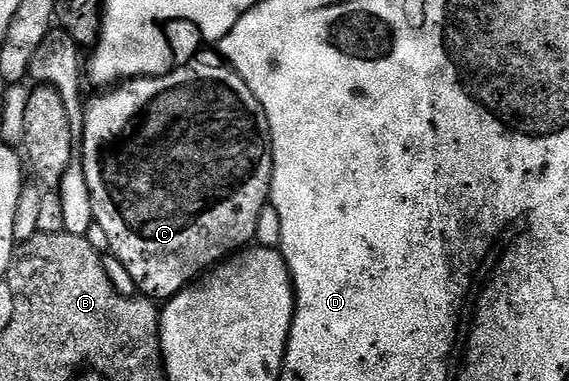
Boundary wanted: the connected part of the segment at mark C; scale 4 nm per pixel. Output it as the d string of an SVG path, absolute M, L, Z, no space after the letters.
M193 60L190 64L174 67L163 76L139 76L136 80L126 80L116 86L110 87L102 96L97 96L93 101L91 99L85 104L86 126L83 128L83 138L79 142L79 161L82 164L83 174L86 175L88 189L91 194L91 206L93 207L93 224L101 227L101 232L105 235L105 240L109 243L108 251L118 259L119 262L127 268L134 284L137 286L137 292L140 295L154 302L168 302L172 296L177 296L184 288L189 287L194 280L198 279L202 274L209 271L210 268L221 263L222 260L242 251L246 246L254 243L257 227L259 226L259 214L263 214L263 210L270 207L271 197L269 191L273 185L273 145L269 143L269 123L263 114L263 106L259 106L259 102L255 98L255 94L251 94L251 90L243 82L243 78L239 78L239 74L234 72L232 68L221 64L208 64L205 60Z

